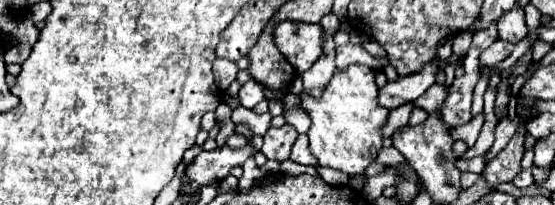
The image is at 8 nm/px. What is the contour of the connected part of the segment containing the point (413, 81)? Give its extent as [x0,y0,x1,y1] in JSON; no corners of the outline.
[378,55,464,109]

